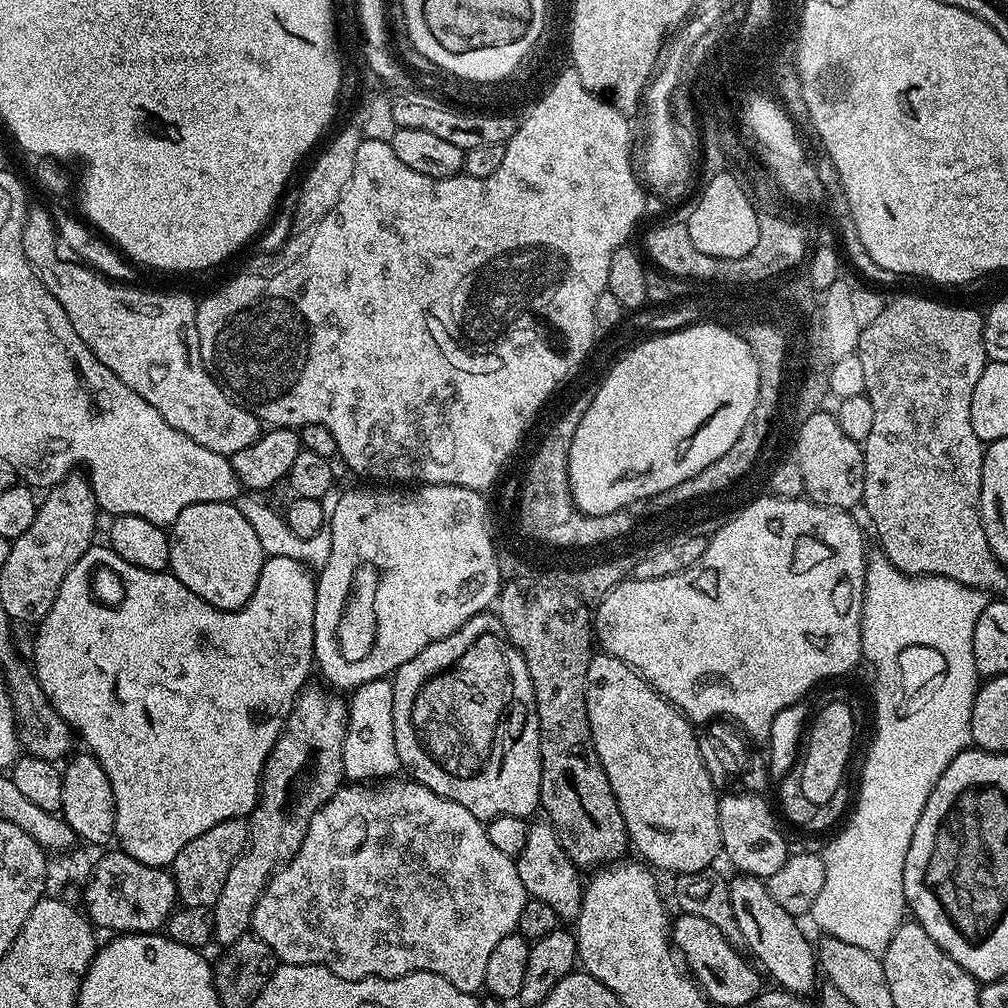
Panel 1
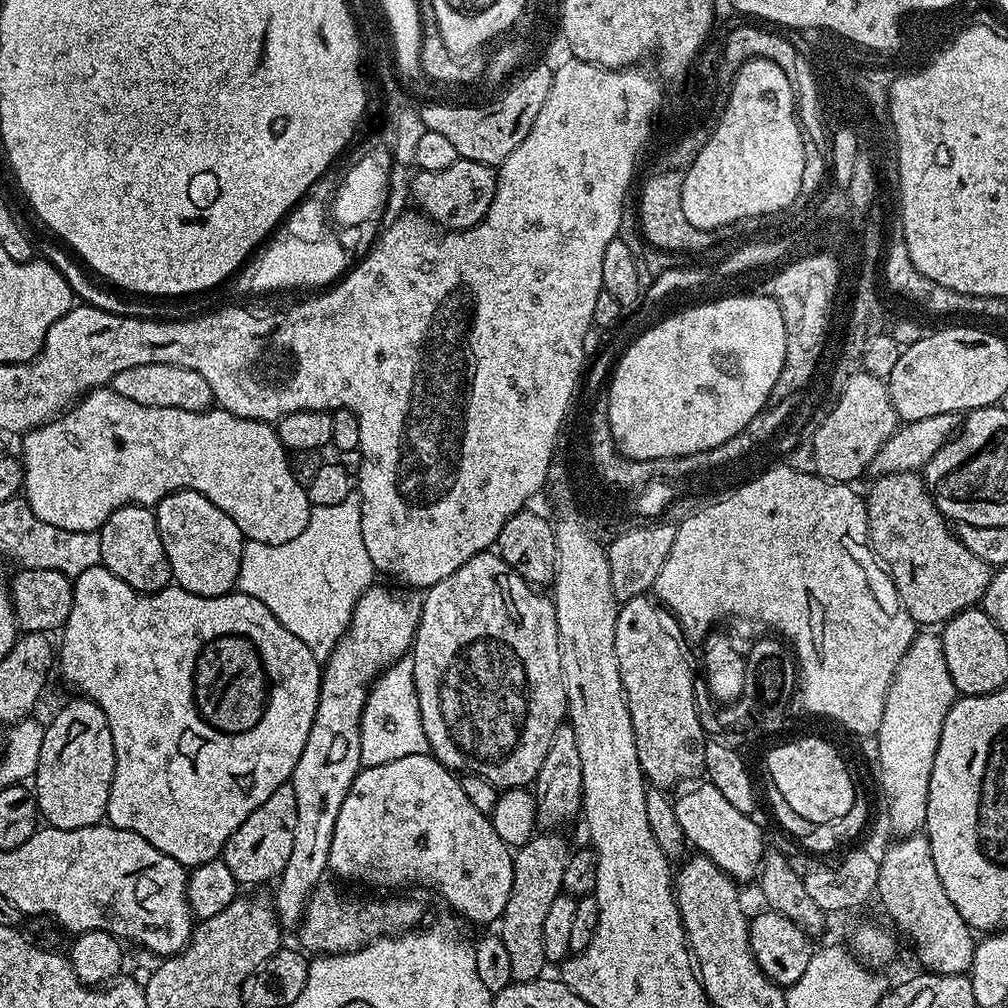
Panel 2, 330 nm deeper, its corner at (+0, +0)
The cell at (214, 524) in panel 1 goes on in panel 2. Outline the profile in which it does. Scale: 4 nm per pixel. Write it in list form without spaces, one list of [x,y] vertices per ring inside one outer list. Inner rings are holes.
[[[171,492],[154,505],[154,511],[175,587],[185,588],[190,594],[199,596],[224,596],[236,588],[245,539],[238,526],[234,526],[234,518],[222,514],[222,510],[200,492]]]

